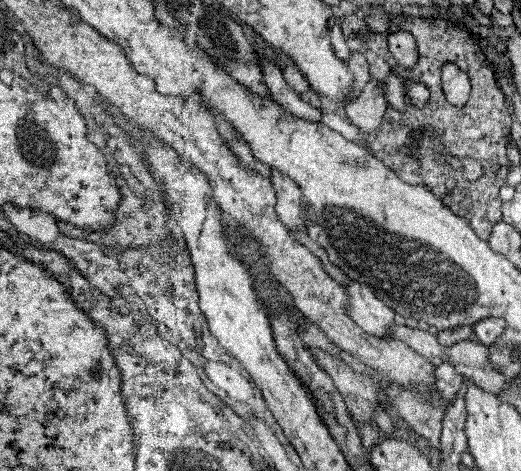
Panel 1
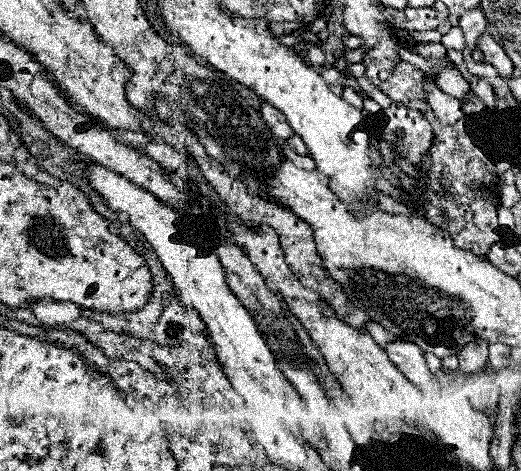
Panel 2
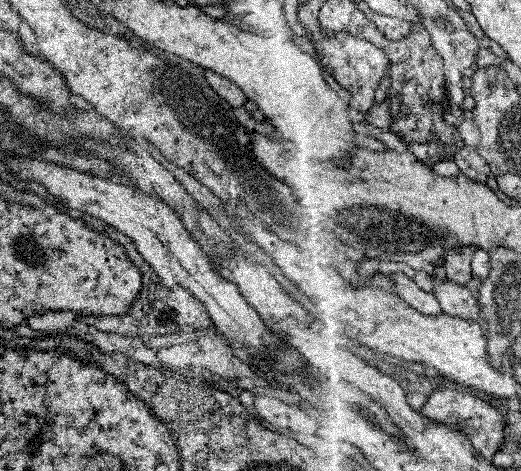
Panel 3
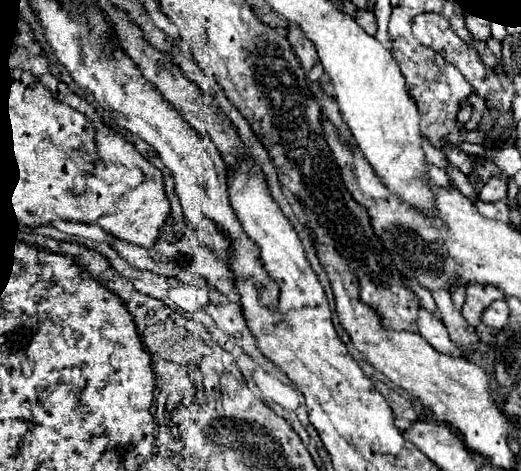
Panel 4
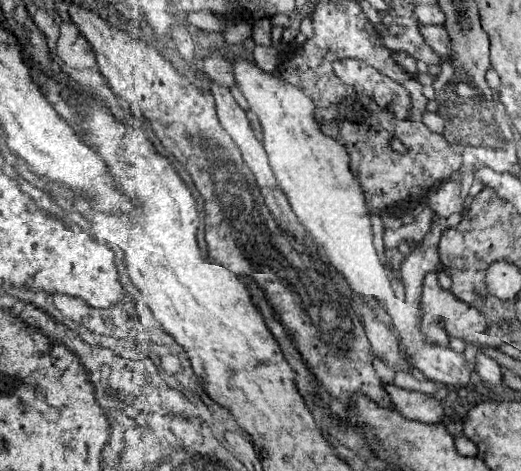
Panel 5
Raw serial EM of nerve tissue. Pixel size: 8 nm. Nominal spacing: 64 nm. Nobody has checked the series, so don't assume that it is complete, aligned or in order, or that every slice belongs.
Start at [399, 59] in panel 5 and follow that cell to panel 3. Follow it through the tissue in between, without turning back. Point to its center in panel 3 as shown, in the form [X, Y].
[381, 0]

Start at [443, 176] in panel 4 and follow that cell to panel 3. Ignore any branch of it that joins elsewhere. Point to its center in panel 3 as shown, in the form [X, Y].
[368, 142]

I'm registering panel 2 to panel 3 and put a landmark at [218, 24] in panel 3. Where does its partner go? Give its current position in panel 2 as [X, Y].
[278, 53]

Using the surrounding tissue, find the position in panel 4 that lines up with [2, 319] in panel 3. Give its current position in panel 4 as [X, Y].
[25, 210]

